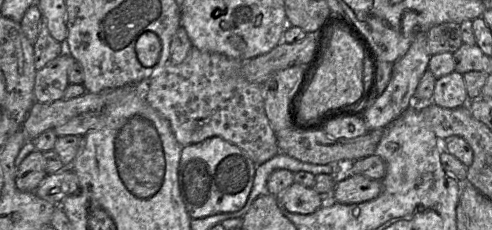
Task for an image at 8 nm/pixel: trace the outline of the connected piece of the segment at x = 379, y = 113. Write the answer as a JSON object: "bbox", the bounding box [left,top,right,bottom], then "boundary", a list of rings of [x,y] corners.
{"bbox":[360,32,431,131],"boundary":[[[427,32],[416,34],[408,51],[393,63],[389,84],[381,95],[376,95],[370,107],[360,116],[369,131],[383,130],[405,112],[414,102],[414,94],[424,72],[428,69],[431,55],[428,52]]]}

